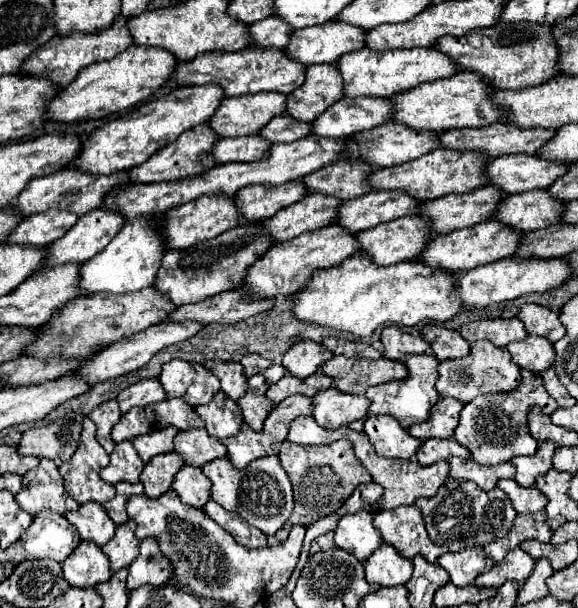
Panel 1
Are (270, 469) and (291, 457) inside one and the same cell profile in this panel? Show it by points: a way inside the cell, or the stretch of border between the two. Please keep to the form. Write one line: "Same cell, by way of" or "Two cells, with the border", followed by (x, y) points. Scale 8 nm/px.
Two cells, with the border (275, 535), (284, 526), (284, 523), (288, 521), (294, 510), (291, 482), (289, 482), (288, 474), (282, 467), (278, 456)

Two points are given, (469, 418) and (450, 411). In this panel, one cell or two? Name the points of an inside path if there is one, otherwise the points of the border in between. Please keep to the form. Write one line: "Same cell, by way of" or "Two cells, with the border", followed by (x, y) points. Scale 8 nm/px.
Two cells, with the border (453, 438), (454, 431), (456, 430), (456, 427), (458, 427), (460, 422), (460, 413), (464, 408), (464, 404)

